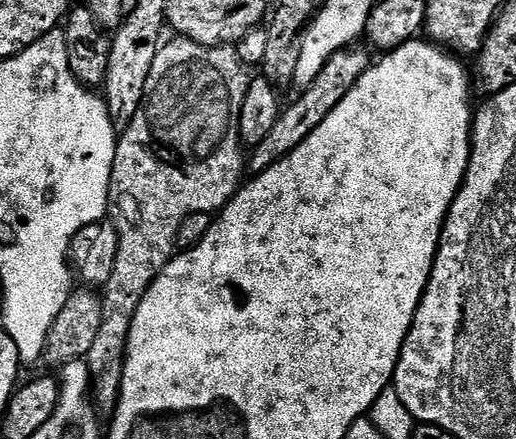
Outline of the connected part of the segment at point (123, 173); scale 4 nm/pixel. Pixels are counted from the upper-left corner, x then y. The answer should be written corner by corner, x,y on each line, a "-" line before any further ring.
174,38
171,44
163,43
156,54
156,62
152,62
152,74
148,74
142,109
118,136
118,149
110,179
112,203
108,212
114,227
118,229
120,246
116,250
116,267
112,270
112,278
108,278
101,293
103,321
96,342
84,357
90,371
92,400
99,413
113,413
118,406
126,365
126,343
132,330
132,318
136,318
136,306
140,306
148,286
152,286
164,266
174,259
180,222
184,222
188,214
217,213
229,204
243,183
244,145
240,114
252,76
246,73
245,66
238,61
234,51
230,46
209,48
185,38

